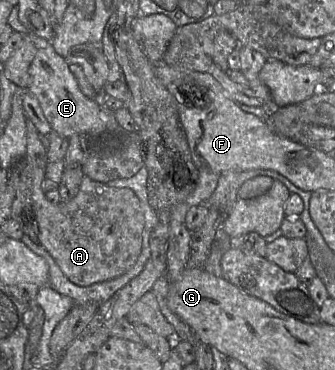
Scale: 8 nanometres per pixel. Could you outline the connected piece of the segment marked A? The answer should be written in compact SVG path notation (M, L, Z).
M27 118L26 160L32 168L32 200L41 245L55 259L66 277L79 286L91 286L97 283L115 280L129 272L138 261L143 250L143 238L146 230L146 217L142 202L129 188L115 188L105 183L83 176L78 194L69 202L53 204L46 197L43 182L46 179L47 150L40 140L40 133Z

